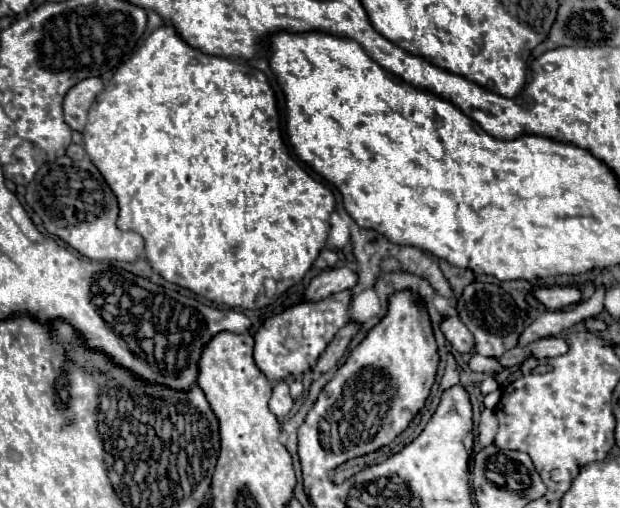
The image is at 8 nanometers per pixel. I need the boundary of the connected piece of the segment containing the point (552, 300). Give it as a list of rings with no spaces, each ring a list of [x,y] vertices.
[[[553,286],[553,288],[537,288],[535,292],[535,298],[539,302],[543,302],[547,306],[547,310],[559,310],[559,308],[565,308],[569,304],[577,304],[579,298],[581,298],[581,292],[579,292],[576,286]]]

